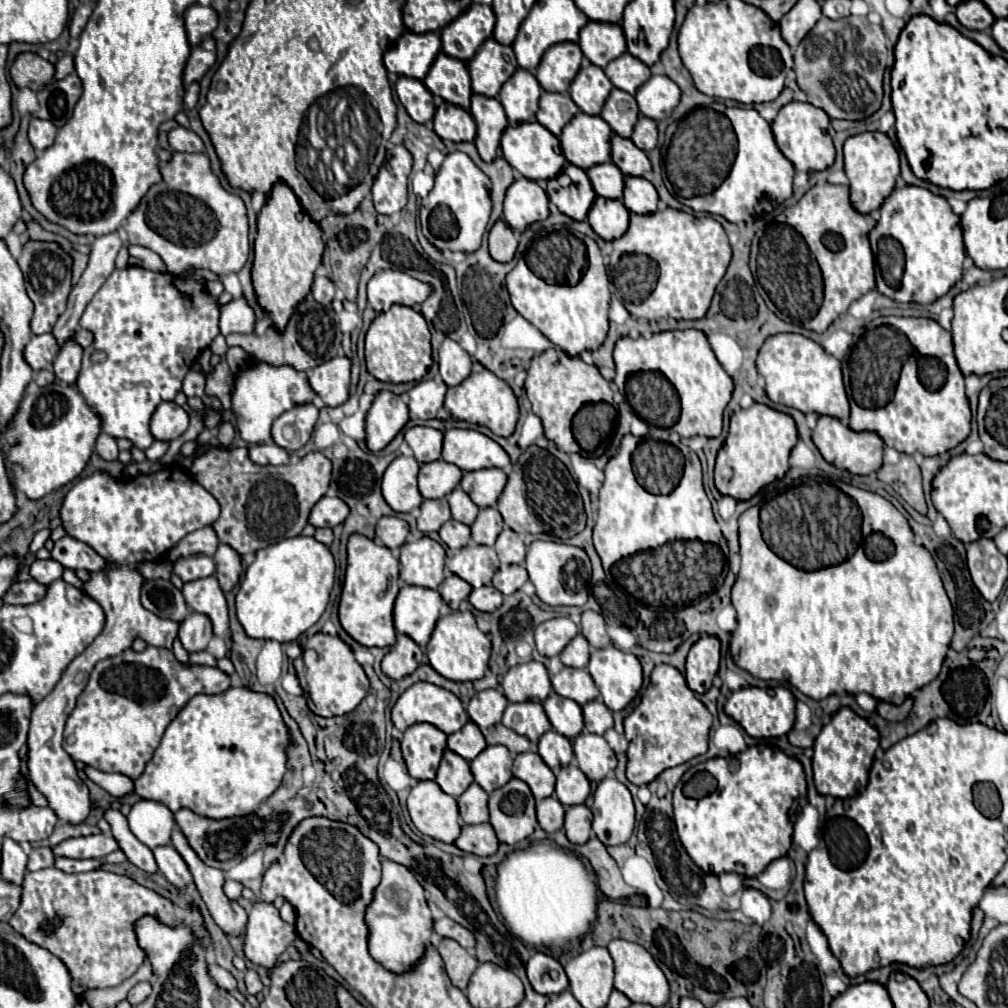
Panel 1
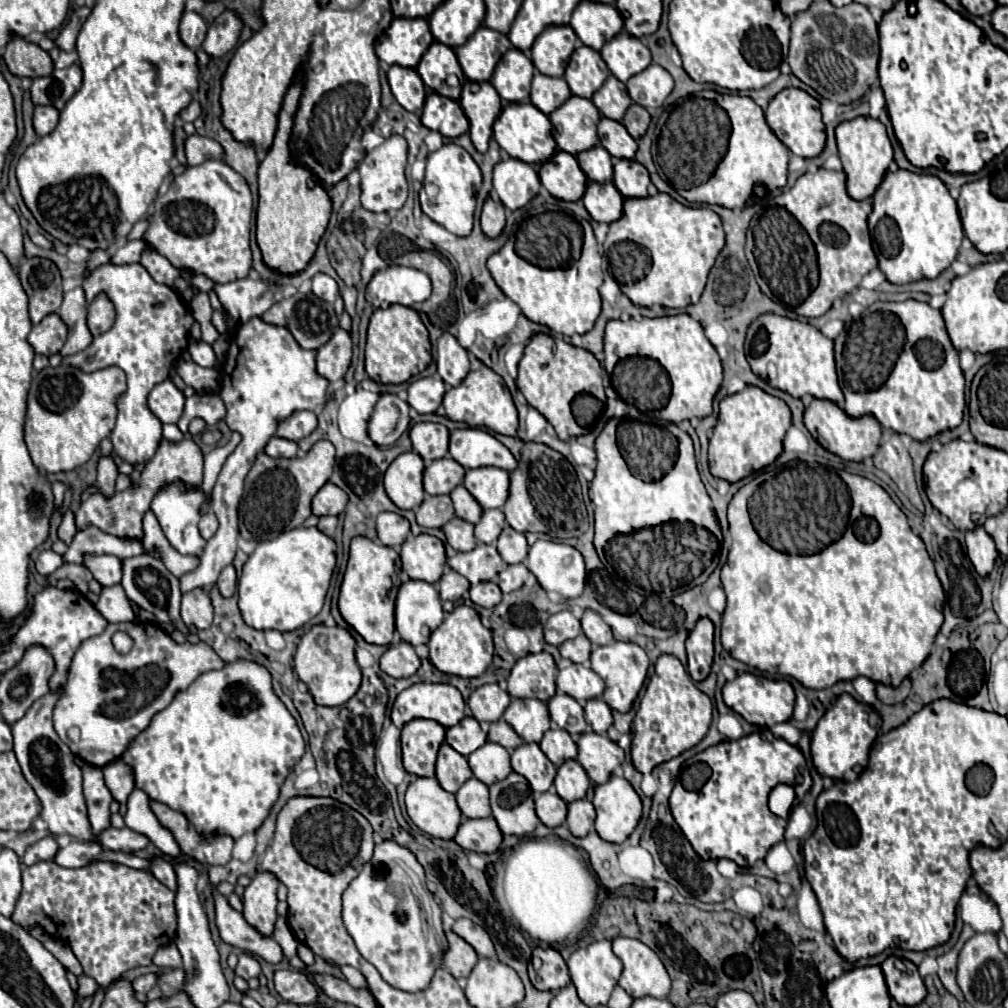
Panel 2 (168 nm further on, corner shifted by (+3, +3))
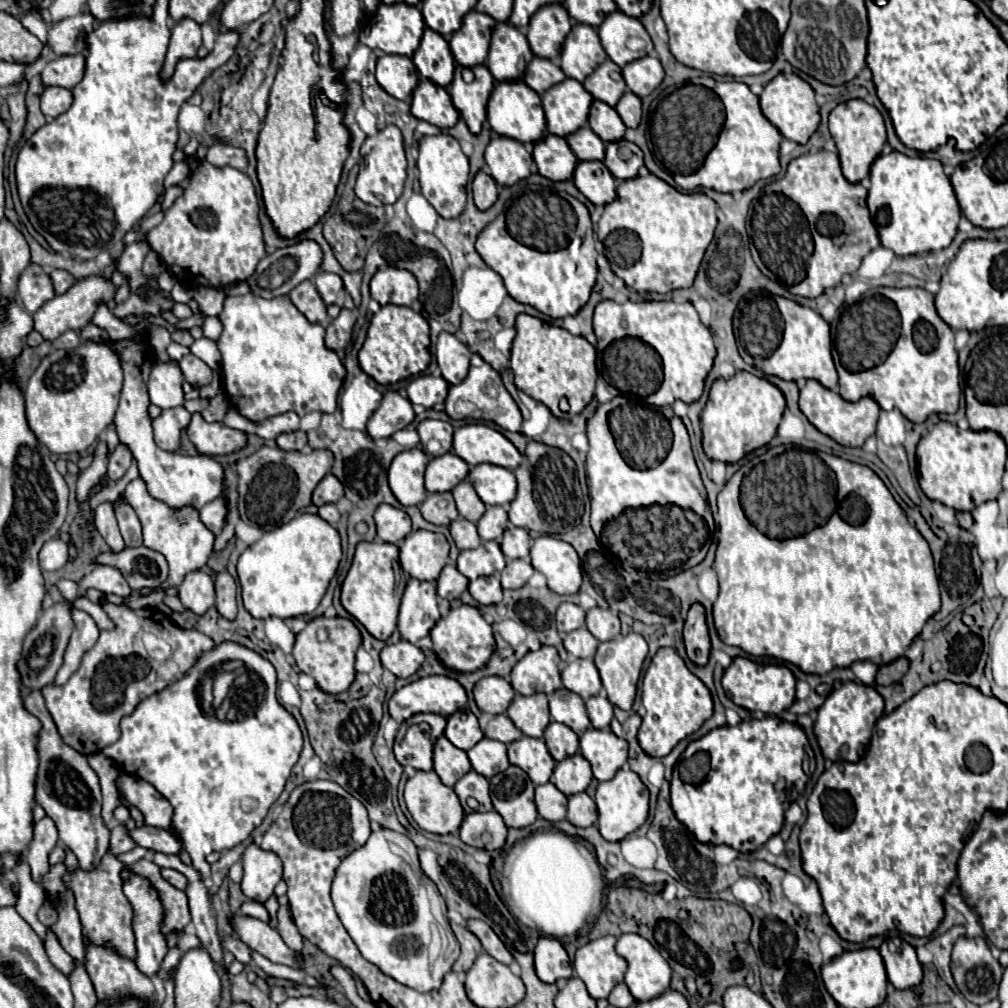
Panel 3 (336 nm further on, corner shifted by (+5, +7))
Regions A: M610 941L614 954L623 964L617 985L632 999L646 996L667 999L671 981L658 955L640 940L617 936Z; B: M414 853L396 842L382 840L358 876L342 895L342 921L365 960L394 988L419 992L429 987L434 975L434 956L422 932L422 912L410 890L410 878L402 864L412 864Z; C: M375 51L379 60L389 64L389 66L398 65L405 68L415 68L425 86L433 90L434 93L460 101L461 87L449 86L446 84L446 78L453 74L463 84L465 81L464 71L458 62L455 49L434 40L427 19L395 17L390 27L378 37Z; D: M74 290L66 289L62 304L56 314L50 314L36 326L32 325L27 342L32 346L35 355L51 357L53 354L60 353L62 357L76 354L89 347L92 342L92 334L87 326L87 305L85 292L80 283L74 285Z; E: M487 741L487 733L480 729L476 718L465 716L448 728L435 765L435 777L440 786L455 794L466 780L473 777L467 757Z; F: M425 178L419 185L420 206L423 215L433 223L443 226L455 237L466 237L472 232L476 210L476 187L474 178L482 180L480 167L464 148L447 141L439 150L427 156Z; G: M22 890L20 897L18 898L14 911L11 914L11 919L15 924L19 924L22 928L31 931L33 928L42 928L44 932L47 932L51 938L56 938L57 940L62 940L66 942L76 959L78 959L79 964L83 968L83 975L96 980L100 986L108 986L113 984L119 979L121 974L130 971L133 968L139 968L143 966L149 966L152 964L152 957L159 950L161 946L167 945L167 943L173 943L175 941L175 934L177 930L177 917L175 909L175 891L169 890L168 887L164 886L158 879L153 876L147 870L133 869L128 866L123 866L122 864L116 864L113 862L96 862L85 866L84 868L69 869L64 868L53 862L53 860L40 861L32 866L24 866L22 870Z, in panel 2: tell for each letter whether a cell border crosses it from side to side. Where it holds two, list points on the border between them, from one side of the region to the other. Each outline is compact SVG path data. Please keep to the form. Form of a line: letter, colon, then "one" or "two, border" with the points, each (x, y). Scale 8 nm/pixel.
A: one
B: one
C: two, border (435, 41), (425, 50), (416, 68)
D: two, border (57, 312), (67, 330), (65, 342), (59, 352)
E: two, border (445, 743), (451, 745), (466, 757)
F: one
G: one

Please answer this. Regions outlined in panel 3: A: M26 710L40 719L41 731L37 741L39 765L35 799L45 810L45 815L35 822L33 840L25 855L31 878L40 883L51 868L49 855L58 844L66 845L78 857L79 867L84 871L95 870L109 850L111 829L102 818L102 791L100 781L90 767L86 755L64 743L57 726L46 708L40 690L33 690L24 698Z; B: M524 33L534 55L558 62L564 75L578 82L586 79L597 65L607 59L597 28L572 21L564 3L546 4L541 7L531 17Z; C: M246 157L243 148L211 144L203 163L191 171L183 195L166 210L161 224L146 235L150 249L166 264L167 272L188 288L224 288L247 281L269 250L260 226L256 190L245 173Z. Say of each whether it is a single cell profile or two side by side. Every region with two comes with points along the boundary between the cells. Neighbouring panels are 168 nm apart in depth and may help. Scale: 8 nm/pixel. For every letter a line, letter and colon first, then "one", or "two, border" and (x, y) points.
A: two, border (45, 815), (55, 824), (60, 843)
B: two, border (572, 21), (569, 32), (563, 39), (558, 61)
C: two, border (204, 160), (218, 167), (228, 165), (244, 172)

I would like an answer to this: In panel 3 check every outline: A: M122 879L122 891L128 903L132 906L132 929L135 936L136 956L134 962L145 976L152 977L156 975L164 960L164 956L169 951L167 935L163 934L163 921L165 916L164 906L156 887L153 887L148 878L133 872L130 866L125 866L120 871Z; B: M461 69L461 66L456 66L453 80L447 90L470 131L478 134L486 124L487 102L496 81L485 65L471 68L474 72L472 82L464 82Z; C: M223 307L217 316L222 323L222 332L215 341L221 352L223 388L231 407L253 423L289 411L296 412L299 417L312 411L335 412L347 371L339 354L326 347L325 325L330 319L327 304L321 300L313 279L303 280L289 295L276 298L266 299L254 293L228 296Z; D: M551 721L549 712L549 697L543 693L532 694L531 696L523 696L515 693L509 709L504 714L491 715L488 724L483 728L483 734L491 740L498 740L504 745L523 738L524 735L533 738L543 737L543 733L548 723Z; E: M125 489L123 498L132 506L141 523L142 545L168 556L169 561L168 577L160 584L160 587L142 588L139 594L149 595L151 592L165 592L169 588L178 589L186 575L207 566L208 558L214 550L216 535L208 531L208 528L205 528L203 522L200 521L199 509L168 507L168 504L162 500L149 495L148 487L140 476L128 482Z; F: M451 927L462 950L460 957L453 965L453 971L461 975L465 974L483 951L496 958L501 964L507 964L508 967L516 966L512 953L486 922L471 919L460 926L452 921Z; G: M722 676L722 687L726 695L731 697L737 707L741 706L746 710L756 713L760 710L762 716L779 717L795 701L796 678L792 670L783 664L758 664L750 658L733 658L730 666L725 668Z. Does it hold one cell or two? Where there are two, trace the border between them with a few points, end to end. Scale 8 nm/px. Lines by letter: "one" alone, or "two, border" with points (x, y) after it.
A: one
B: one
C: two, border (289, 295), (288, 297), (293, 305), (309, 321), (319, 322), (324, 325)
D: two, border (504, 713), (514, 724), (525, 734)
E: one
F: two, border (465, 923), (478, 938), (483, 950)
G: one

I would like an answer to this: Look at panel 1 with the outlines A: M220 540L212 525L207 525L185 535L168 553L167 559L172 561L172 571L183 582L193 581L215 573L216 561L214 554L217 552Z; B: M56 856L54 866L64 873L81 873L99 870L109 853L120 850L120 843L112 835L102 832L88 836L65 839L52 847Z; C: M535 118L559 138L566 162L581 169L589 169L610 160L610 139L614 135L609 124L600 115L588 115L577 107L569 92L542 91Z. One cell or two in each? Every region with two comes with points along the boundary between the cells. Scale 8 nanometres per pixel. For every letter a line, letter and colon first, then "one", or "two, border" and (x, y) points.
A: two, border (213, 556), (200, 551), (194, 551), (191, 554), (180, 555), (172, 561)
B: two, border (56, 857), (100, 858), (102, 860)
C: two, border (579, 109), (562, 127), (559, 137)

